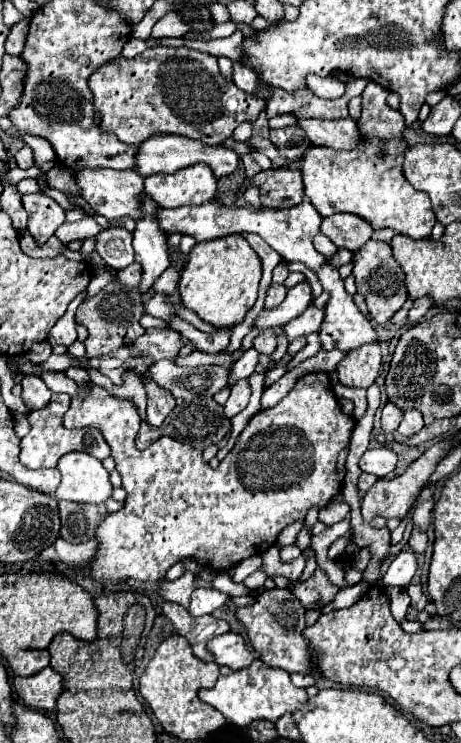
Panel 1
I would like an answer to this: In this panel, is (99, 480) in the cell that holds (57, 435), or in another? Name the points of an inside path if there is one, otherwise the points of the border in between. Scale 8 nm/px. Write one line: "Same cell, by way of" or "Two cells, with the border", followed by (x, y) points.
Two cells, with the border (57, 468), (59, 459), (73, 451), (84, 451), (102, 461)

